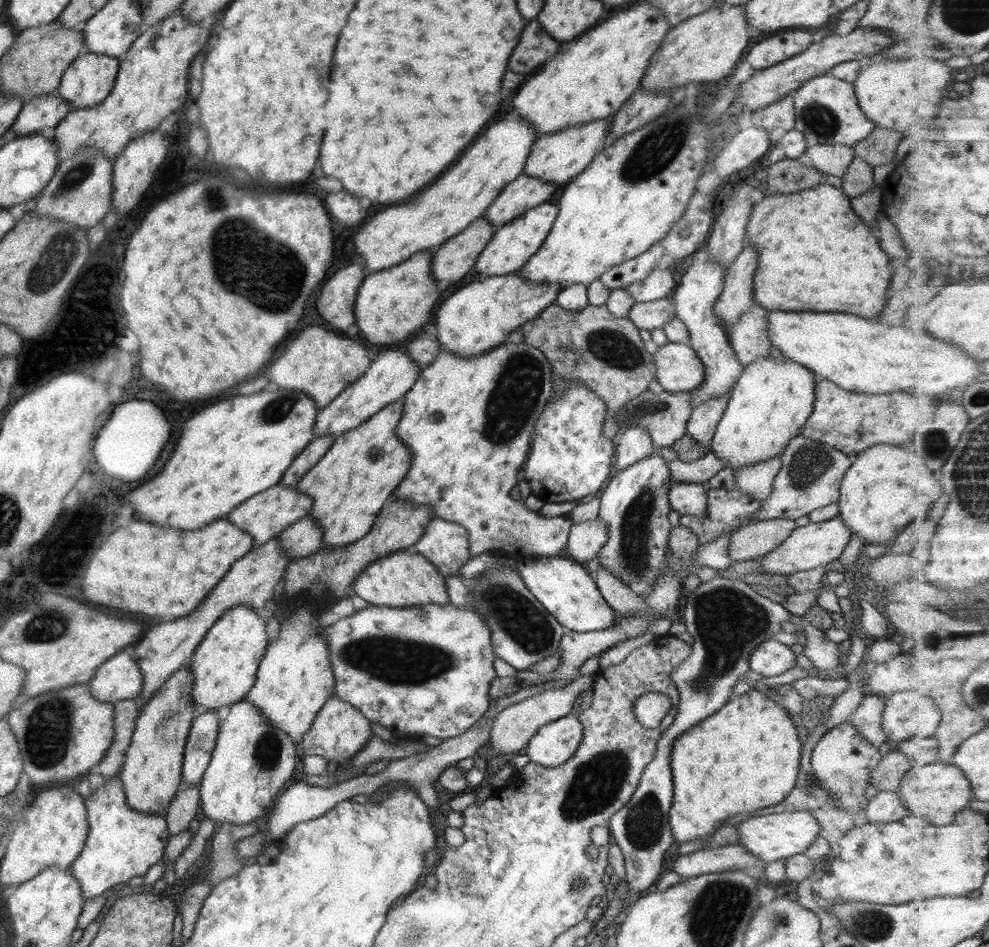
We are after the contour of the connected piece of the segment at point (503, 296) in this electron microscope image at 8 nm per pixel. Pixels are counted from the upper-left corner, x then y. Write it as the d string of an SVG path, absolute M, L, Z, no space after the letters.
M518 270L500 276L483 277L480 282L472 282L472 284L460 288L456 294L452 294L440 306L440 310L436 312L436 336L434 334L432 336L424 334L424 337L416 335L416 339L404 346L405 352L422 369L438 356L442 348L456 356L484 354L505 342L512 331L516 331L519 327L537 318L543 308L555 302L560 289L562 288L559 284L529 282L527 278L520 276Z

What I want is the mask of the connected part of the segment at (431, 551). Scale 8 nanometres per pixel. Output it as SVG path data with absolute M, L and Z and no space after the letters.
M434 517L426 527L420 540L413 544L444 576L461 576L460 567L471 558L468 531L458 523Z

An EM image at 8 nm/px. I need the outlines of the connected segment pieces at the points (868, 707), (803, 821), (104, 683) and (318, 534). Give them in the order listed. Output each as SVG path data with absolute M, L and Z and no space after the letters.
M867 693L854 714L848 718L849 724L868 742L881 749L889 747L889 741L882 730L884 699L876 694Z
M808 810L752 816L741 823L738 822L736 827L739 834L738 843L747 852L755 854L766 863L802 854L822 832L818 821Z
M123 649L104 662L88 684L94 699L114 704L120 700L138 700L144 688L144 677L136 660Z
M311 514L302 517L278 534L281 547L294 558L304 558L318 552L323 546L322 527Z

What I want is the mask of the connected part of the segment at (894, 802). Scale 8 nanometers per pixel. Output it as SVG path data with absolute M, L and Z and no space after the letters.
M876 791L869 800L863 815L870 823L896 822L908 816L897 792Z

